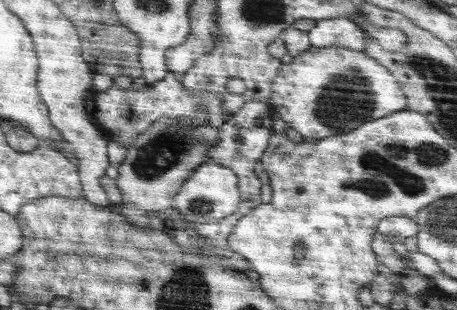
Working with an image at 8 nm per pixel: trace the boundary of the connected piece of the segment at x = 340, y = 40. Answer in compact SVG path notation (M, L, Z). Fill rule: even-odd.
M328 18L317 20L316 25L307 32L314 47L342 46L365 52L369 38L352 19Z

